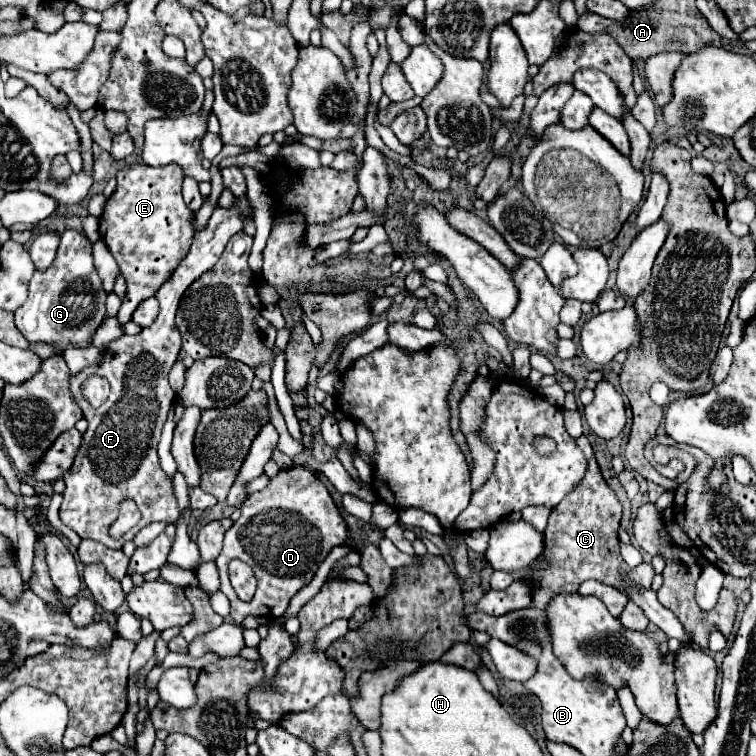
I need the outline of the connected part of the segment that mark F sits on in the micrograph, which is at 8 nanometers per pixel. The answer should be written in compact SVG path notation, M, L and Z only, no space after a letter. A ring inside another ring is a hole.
M236 199L232 209L218 207L214 209L208 225L198 229L192 241L188 255L182 259L178 269L170 275L170 279L158 289L156 299L160 303L160 311L156 321L150 327L144 327L138 335L122 335L104 349L102 361L94 367L87 367L76 375L70 375L70 391L72 396L88 421L88 429L82 435L82 443L78 447L74 465L70 467L68 475L64 475L64 501L60 507L60 521L74 529L82 539L98 541L110 549L122 549L126 541L132 541L140 529L154 523L176 523L180 517L178 501L174 495L172 479L164 473L158 463L156 445L160 441L160 433L168 415L176 393L168 385L170 367L176 363L180 353L180 333L174 325L174 315L180 297L184 291L202 275L206 273L216 261L220 259L228 239L242 231L242 213L252 215L252 207L248 199ZM90 375L106 377L110 381L110 397L106 399L100 409L90 409L80 387ZM134 497L138 501L138 509L142 509L140 522L120 541L114 541L106 529L118 515L118 501Z

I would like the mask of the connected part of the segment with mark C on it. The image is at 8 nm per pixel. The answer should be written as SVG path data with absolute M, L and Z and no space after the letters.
M582 435L578 437L578 447L586 455L588 469L578 489L568 493L550 513L548 527L544 531L544 553L550 557L550 569L538 577L538 585L534 591L534 605L538 609L546 609L556 595L560 593L576 593L578 585L586 579L596 579L606 585L618 583L618 573L622 569L630 571L630 577L642 587L650 587L654 579L654 567L646 563L646 569L628 569L620 557L618 547L618 525L622 517L622 505L616 493L610 489L606 479L600 473L590 441Z

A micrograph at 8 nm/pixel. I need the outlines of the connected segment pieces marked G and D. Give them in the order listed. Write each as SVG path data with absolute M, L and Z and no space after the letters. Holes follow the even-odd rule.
M68 229L60 237L54 265L44 275L34 275L30 295L22 307L14 311L16 325L28 341L46 341L60 351L66 345L86 345L106 315L106 291L92 263L92 243L80 231Z
M300 465L280 471L264 491L248 495L240 511L240 519L225 532L224 549L215 561L220 578L219 590L229 599L230 617L237 625L241 625L247 616L280 617L298 589L310 583L330 549L344 545L348 539L346 523L328 489L312 471ZM230 559L240 559L254 569L258 589L252 602L243 602L237 597L228 576Z

